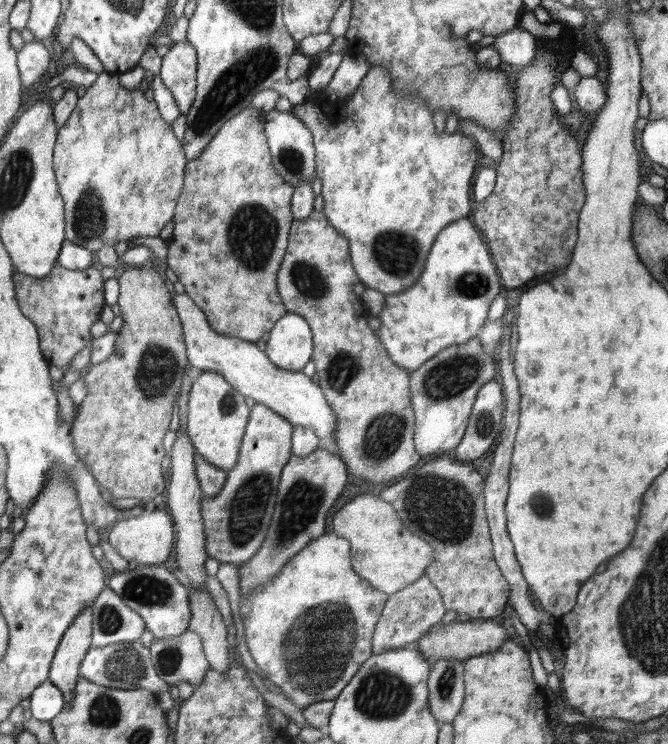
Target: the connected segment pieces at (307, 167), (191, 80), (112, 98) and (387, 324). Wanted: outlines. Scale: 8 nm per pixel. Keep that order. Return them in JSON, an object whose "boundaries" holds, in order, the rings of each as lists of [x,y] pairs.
{"boundaries":[[[[272,109],[262,114],[262,120],[265,122],[266,142],[268,142],[268,150],[270,150],[272,165],[276,173],[280,174],[286,180],[286,183],[290,183],[293,188],[296,188],[300,183],[313,181],[316,177],[312,132],[291,111]]],[[[185,39],[176,42],[162,57],[161,81],[175,98],[181,114],[187,114],[195,99],[197,52]]],[[[106,71],[97,75],[97,79],[86,89],[84,96],[78,99],[75,109],[70,113],[67,123],[57,130],[57,139],[53,149],[54,178],[58,184],[62,202],[64,202],[65,237],[86,250],[96,252],[102,246],[115,246],[117,242],[130,242],[139,236],[159,236],[160,231],[174,219],[174,210],[180,196],[185,178],[186,158],[183,147],[176,135],[159,113],[155,102],[146,102],[145,94],[136,90],[126,90],[119,83],[119,75]]],[[[466,217],[451,222],[438,233],[418,281],[401,293],[385,296],[384,308],[377,316],[380,318],[381,325],[375,334],[396,366],[405,368],[410,373],[414,372],[435,354],[446,350],[449,346],[460,346],[478,336],[488,322],[486,316],[490,304],[495,296],[501,293],[500,278],[489,246],[482,241],[478,231],[475,224]]]]}

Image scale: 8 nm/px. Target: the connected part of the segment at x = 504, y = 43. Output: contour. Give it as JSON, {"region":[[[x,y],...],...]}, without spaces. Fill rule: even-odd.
{"region":[[[520,26],[495,36],[496,40],[490,46],[500,55],[501,62],[510,64],[510,67],[526,66],[536,56],[536,37]]]}

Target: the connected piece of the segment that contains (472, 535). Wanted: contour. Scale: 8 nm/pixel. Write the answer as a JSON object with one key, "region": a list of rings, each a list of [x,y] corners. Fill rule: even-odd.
{"region":[[[443,455],[424,464],[421,468],[411,469],[410,476],[404,477],[394,485],[384,487],[379,495],[382,500],[394,507],[410,532],[424,538],[433,548],[433,561],[425,574],[439,590],[446,610],[454,610],[460,614],[461,618],[469,620],[499,620],[509,602],[508,581],[502,576],[493,557],[493,544],[483,495],[484,481],[485,478],[472,465],[450,461]]]}

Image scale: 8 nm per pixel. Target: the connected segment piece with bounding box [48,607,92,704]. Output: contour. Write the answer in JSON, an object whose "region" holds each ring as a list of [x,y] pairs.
{"region":[[[86,607],[78,613],[74,618],[71,626],[68,626],[65,634],[60,640],[60,644],[55,651],[52,665],[50,666],[49,682],[54,684],[60,690],[64,704],[70,704],[74,698],[75,687],[78,677],[80,675],[80,666],[82,660],[85,658],[88,650],[91,648],[91,633],[92,633],[92,609]]]}

